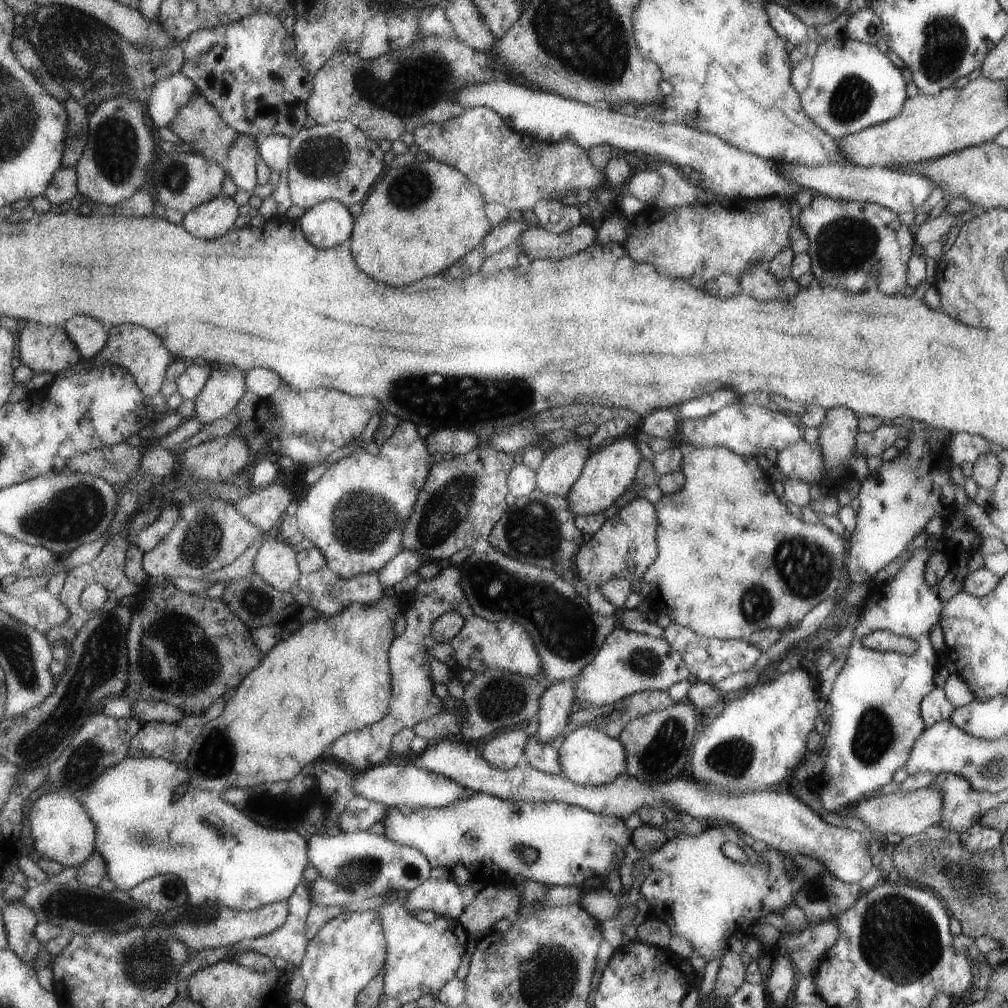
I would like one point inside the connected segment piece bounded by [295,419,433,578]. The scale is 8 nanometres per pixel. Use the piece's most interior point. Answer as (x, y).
(357, 513)

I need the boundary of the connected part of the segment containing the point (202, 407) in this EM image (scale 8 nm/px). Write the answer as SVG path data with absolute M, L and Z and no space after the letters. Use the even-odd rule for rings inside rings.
M227 366L214 367L212 378L195 400L193 415L203 424L211 424L229 416L249 390L246 388L246 372Z

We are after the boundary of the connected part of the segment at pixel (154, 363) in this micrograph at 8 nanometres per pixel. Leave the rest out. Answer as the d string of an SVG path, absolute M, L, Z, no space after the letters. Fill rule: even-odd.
M129 324L111 328L108 333L110 334L108 343L91 359L92 362L95 365L111 364L115 367L126 368L136 377L137 384L140 385L145 396L154 397L161 392L163 383L166 381L167 368L174 360L171 358L171 352L165 348L163 340L151 330L141 326L133 326L129 330Z

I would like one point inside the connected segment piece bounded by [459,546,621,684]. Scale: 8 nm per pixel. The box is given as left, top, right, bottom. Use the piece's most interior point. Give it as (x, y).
(568, 635)

